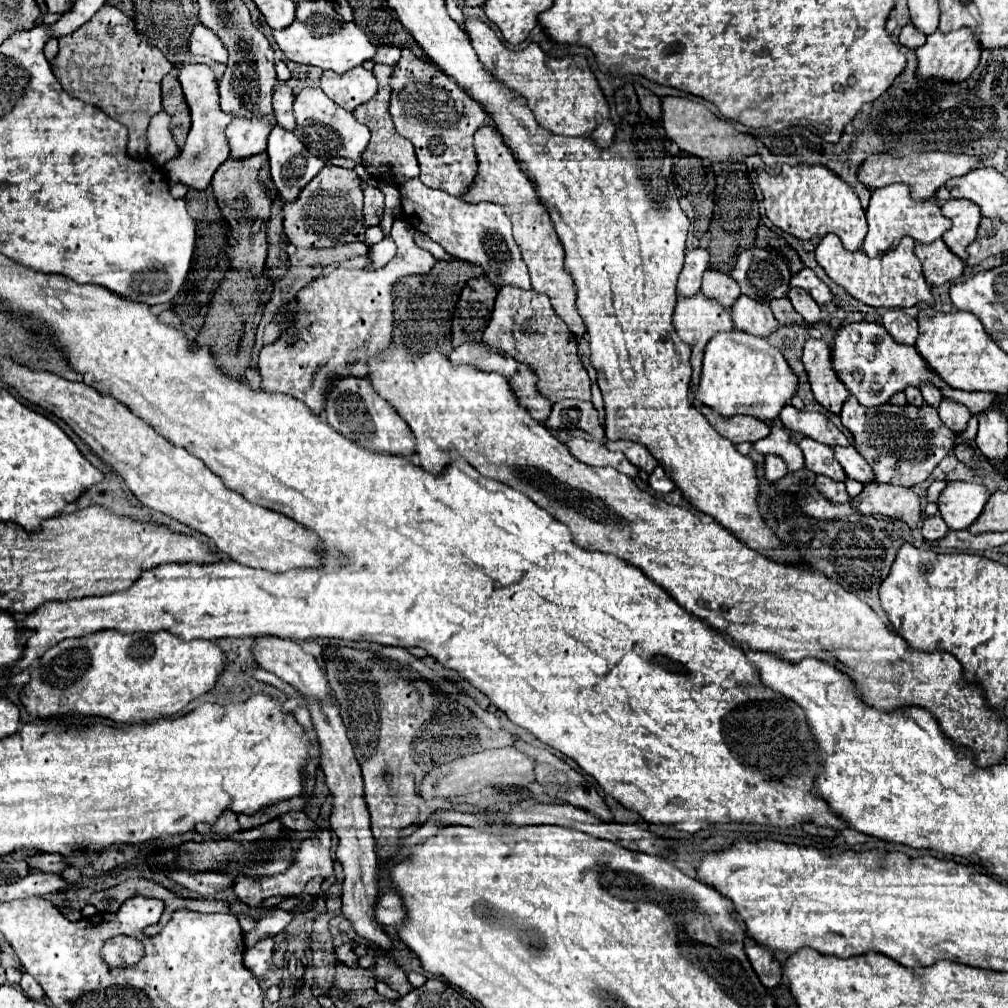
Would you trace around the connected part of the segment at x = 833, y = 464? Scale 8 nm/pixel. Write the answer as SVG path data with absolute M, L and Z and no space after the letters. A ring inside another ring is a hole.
M804 436L800 442L798 442L800 450L804 452L804 458L806 458L806 466L808 470L816 472L816 474L826 474L828 478L832 480L846 480L846 474L842 470L842 466L834 460L834 452L830 446L826 444L820 444L808 436Z

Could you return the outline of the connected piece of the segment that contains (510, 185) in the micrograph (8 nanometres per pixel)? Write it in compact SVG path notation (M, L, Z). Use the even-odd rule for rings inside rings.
M490 124L482 126L476 132L474 146L476 146L476 154L478 154L478 178L472 184L474 188L468 190L468 194L462 198L468 202L484 202L486 200L486 202L498 202L504 206L504 212L514 226L514 240L520 246L522 260L528 266L532 290L546 294L550 298L554 310L558 312L558 316L566 322L566 326L576 336L582 336L586 332L586 326L574 306L576 290L572 286L570 274L564 270L564 260L562 260L564 250L562 250L556 234L552 234L552 222L548 218L548 212L538 204L534 186L530 184L530 180L524 176L520 166L516 164L514 156L510 154L506 144L502 142L500 134Z

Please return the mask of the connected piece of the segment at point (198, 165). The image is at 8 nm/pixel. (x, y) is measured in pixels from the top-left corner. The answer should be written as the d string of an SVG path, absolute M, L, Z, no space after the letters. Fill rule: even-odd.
M178 64L178 80L182 84L182 90L186 94L186 102L190 106L192 114L192 128L186 138L186 146L180 150L176 158L172 158L164 170L168 174L170 182L182 182L186 186L192 186L196 190L204 190L212 174L218 170L218 166L230 156L230 146L226 138L226 126L232 122L234 114L222 112L220 108L220 94L218 94L218 80L210 66L206 64Z

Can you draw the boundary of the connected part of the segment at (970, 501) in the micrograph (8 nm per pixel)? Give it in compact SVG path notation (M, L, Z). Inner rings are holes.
M948 482L938 498L938 510L950 530L964 530L982 514L990 492L980 482Z

